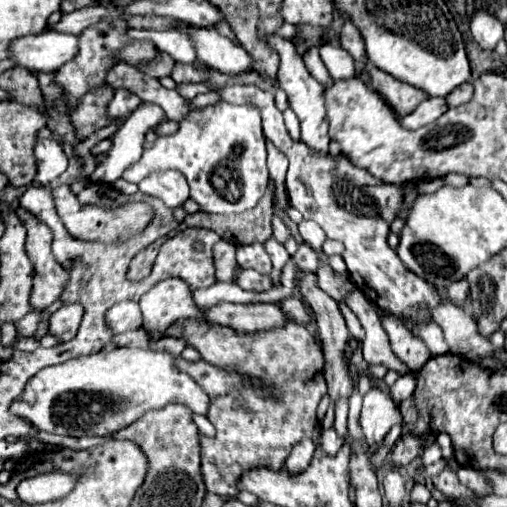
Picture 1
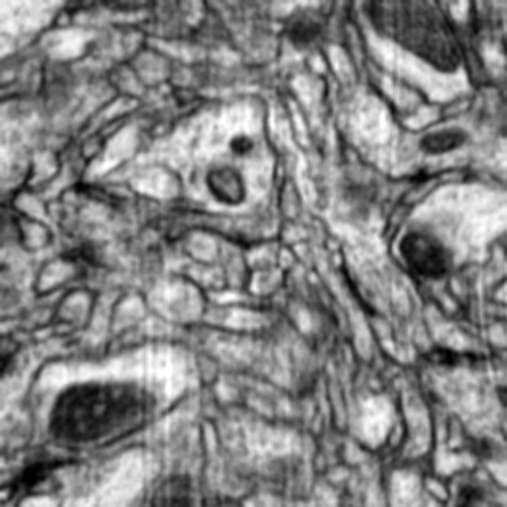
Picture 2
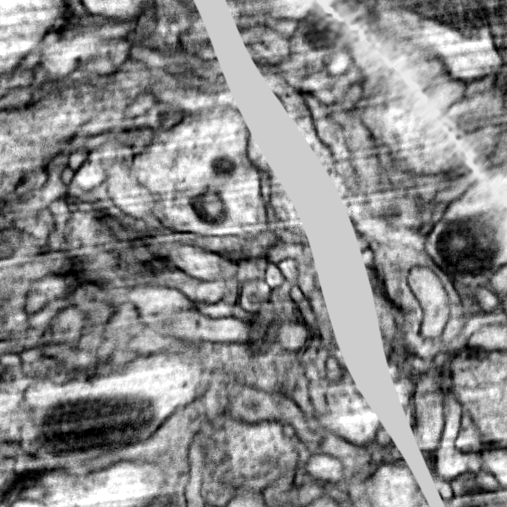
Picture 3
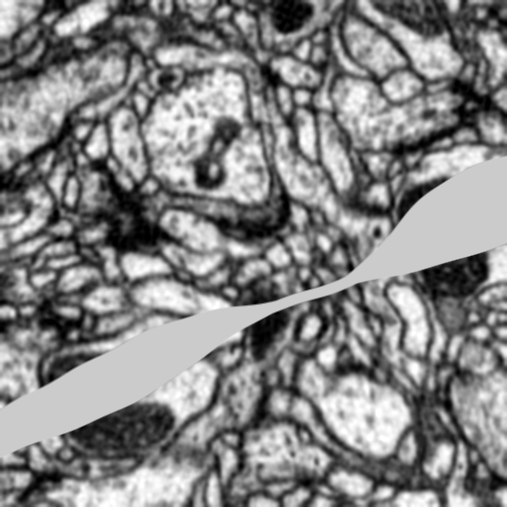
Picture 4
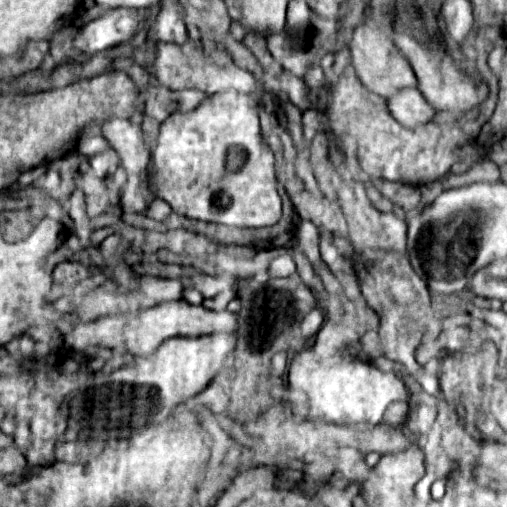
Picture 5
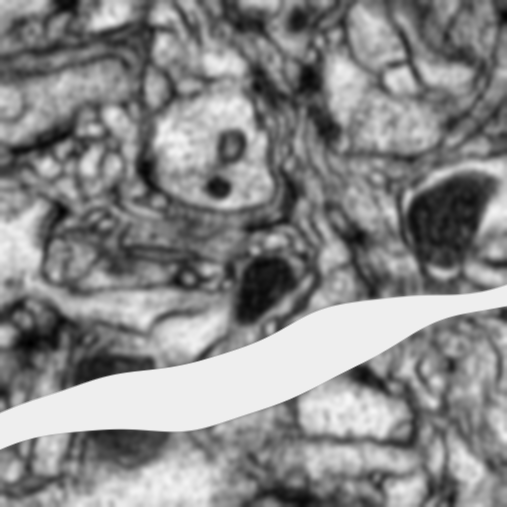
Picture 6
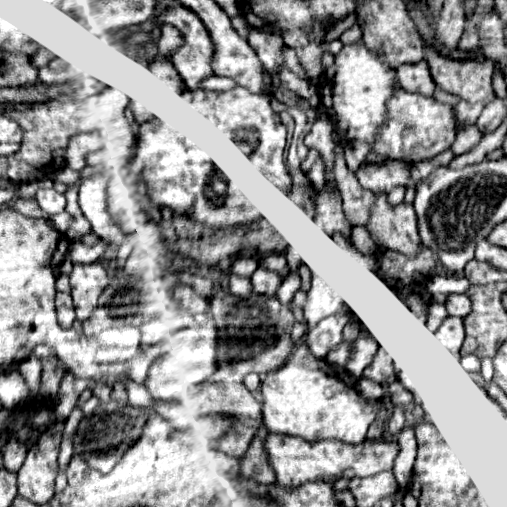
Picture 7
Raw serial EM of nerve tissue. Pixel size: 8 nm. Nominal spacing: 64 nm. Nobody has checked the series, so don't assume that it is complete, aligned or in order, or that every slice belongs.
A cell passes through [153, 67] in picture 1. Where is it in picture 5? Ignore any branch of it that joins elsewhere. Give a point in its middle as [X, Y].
[49, 124]

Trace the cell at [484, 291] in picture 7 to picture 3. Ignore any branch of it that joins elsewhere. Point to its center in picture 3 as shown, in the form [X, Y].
[493, 387]

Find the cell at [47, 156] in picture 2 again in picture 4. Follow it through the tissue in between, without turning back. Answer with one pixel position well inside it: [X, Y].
[45, 162]

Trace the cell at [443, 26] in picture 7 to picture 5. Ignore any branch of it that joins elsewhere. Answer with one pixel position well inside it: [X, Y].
[458, 14]

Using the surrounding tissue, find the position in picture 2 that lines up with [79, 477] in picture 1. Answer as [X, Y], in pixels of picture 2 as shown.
[79, 490]

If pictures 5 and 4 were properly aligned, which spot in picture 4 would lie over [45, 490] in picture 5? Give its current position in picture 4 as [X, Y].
[52, 505]

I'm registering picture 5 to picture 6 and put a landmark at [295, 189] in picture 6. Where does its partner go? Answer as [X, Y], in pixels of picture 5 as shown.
[301, 212]

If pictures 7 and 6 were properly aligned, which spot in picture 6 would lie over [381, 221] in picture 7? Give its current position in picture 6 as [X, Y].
[364, 215]

